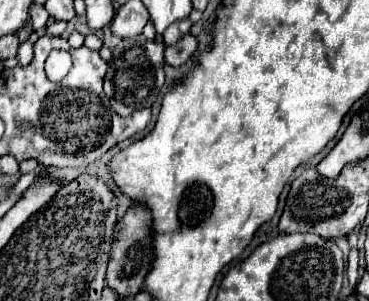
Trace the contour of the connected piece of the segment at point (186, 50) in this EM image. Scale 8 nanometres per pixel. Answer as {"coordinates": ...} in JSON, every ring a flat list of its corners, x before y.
{"coordinates":[[184,35,176,45,168,45,164,51,164,59,172,67,180,67,192,59,198,49,198,39,192,35]]}

